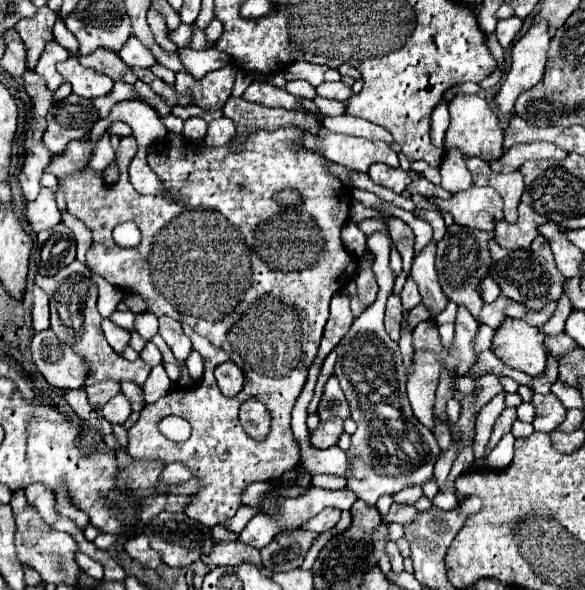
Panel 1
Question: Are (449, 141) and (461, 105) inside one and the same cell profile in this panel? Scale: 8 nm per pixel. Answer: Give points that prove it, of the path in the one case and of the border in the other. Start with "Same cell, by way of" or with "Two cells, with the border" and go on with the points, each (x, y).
Same cell, by way of (458, 123)

